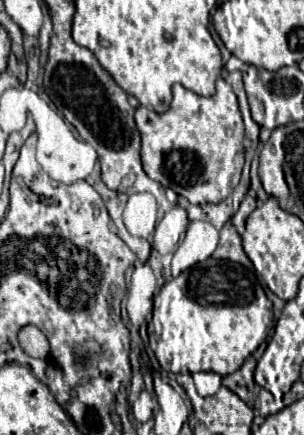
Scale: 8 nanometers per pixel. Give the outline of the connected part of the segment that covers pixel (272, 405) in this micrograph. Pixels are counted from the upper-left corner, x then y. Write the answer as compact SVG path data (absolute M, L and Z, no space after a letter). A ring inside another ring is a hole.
M260 389L260 391L258 391L258 411L260 411L262 417L268 417L268 415L280 411L282 407L284 407L284 403L282 403L282 401L278 403L278 401L272 397L272 393L268 393L268 389Z

